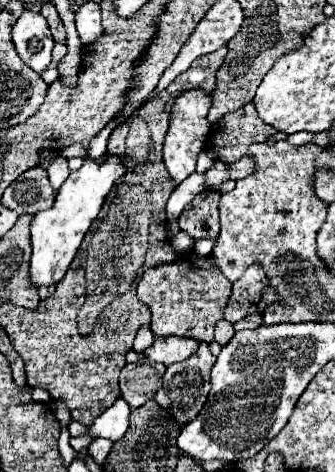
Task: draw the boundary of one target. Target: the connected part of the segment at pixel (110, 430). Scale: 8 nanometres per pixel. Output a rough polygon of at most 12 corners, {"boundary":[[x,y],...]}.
{"boundary":[[117,400],[93,420],[87,434],[71,436],[75,452],[95,438],[117,442],[127,432],[129,404]]}

